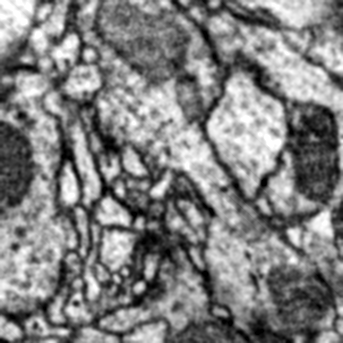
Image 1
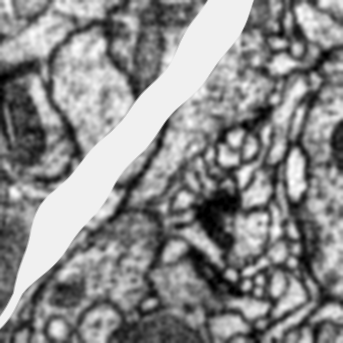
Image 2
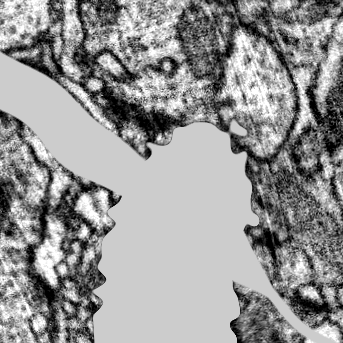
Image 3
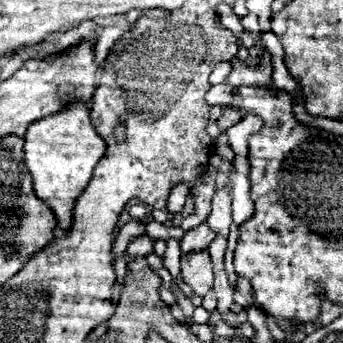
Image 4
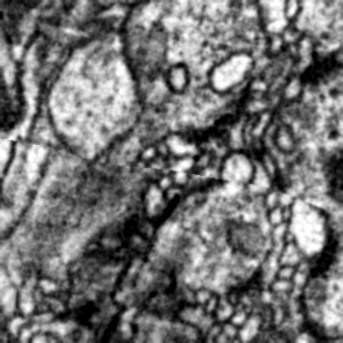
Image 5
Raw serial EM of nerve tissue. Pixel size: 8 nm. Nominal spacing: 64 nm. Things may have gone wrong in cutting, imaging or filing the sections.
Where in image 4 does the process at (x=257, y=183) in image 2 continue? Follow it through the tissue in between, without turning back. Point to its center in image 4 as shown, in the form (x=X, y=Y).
(x=198, y=239)

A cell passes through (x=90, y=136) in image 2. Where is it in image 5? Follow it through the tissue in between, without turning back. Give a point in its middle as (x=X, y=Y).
(x=94, y=101)

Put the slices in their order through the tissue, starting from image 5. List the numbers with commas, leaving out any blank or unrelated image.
5, 3, 2, 1, 4

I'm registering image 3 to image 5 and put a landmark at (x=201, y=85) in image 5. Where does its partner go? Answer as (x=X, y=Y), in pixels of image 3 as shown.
(x=148, y=78)

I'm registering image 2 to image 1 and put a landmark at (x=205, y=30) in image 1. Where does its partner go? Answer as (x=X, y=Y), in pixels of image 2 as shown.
(x=124, y=0)

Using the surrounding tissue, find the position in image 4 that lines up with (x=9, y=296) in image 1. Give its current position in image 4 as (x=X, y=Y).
(x=304, y=315)

